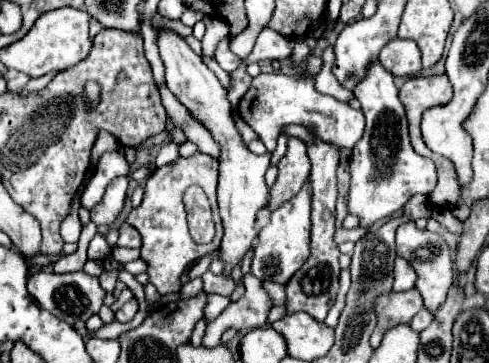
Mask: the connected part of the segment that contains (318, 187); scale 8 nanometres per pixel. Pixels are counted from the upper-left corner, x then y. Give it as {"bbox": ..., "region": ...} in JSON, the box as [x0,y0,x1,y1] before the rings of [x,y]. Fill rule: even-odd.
{"bbox":[287,130,339,322],"region":[[[309,130],[313,134],[313,144],[307,148],[307,156],[311,160],[311,206],[313,206],[313,214],[311,214],[311,256],[309,260],[291,276],[291,280],[287,282],[287,308],[301,308],[303,312],[311,314],[315,320],[323,322],[327,312],[333,308],[335,300],[337,300],[337,292],[339,292],[339,246],[333,238],[335,234],[335,202],[337,202],[337,166],[339,166],[339,146],[333,146],[325,140],[321,140],[313,130]]]}

